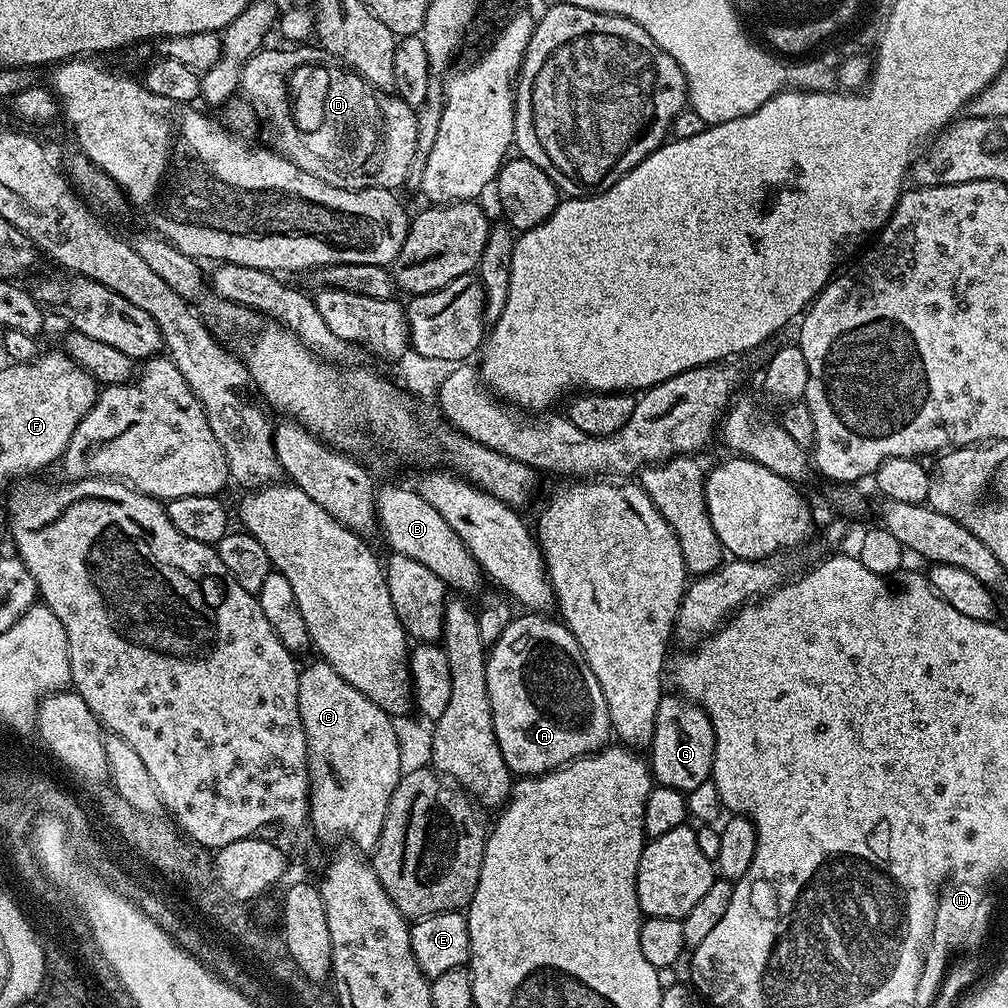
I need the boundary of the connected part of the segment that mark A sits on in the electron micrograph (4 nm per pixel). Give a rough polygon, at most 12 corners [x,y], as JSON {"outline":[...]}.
{"outline":[[548,614],[511,619],[486,690],[509,772],[613,735],[602,686]]}

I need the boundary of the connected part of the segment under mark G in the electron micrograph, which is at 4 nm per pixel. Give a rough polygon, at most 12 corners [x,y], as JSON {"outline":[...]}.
{"outline":[[661,695],[650,771],[690,793],[710,780],[716,731],[704,709]]}

